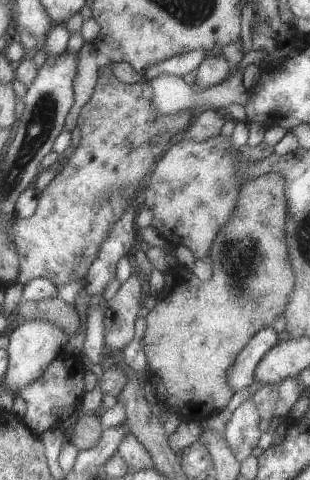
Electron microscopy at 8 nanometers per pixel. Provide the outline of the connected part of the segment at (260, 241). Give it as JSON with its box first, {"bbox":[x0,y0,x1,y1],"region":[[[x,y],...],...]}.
{"bbox":[140,172,294,411],"region":[[[270,172],[249,179],[237,192],[233,216],[223,222],[209,245],[211,278],[197,280],[181,265],[162,273],[164,287],[153,308],[145,313],[146,329],[140,339],[159,398],[165,398],[165,402],[173,398],[177,404],[187,406],[209,402],[218,411],[225,408],[234,393],[227,386],[225,370],[249,342],[249,320],[257,330],[271,327],[293,292],[294,276],[285,240],[286,216],[284,177]]]}

